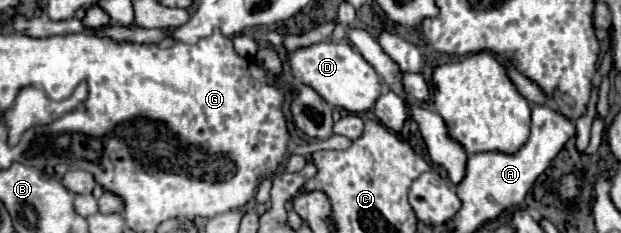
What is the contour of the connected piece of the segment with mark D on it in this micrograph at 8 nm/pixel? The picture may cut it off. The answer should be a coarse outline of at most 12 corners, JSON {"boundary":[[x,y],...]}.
{"boundary":[[347,42],[289,58],[293,76],[327,104],[369,112],[375,68]]}

